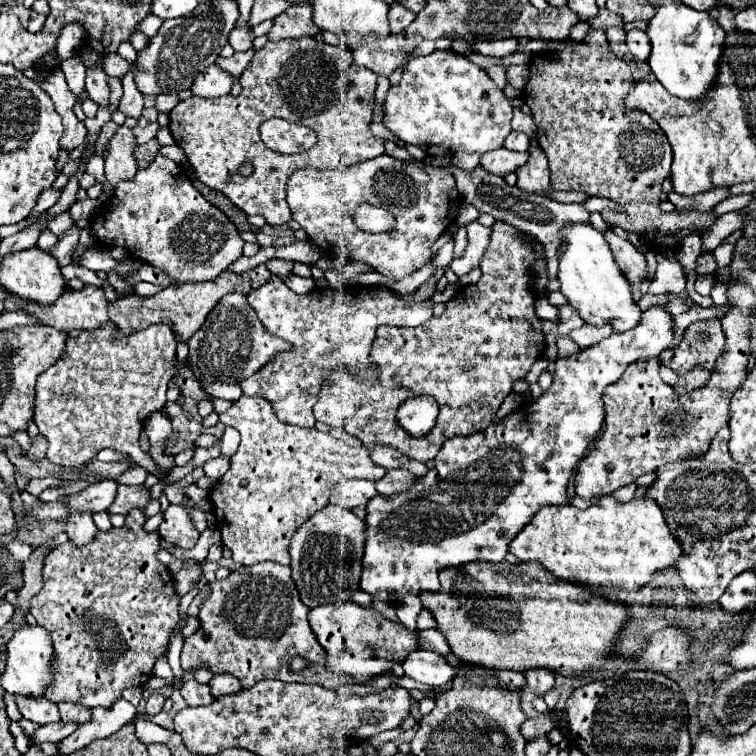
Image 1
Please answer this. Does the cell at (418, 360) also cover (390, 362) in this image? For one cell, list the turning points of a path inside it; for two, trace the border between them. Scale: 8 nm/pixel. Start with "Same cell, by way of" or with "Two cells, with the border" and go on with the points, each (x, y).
Same cell, by way of (404, 355)

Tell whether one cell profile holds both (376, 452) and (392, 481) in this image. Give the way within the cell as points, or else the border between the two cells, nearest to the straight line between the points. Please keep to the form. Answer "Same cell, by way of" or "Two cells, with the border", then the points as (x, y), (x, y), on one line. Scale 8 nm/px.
Two cells, with the border (387, 470), (393, 468), (408, 469), (408, 471), (411, 471), (417, 478)

